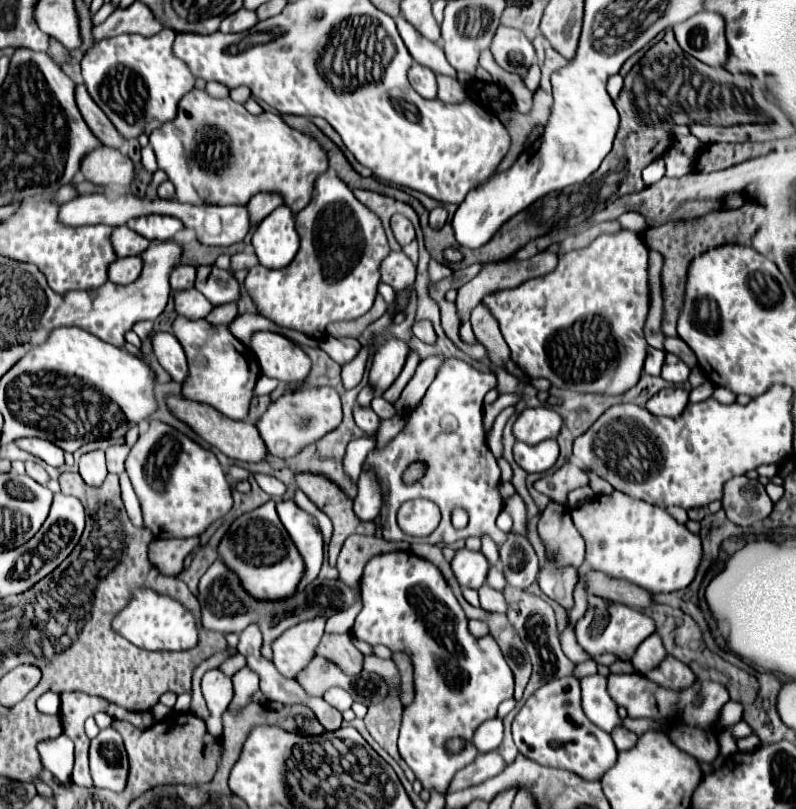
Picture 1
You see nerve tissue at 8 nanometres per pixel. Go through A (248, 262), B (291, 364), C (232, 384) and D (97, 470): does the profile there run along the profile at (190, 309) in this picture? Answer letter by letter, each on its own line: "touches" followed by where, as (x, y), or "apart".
A: apart
B: apart
C: touches (190, 319)
D: apart

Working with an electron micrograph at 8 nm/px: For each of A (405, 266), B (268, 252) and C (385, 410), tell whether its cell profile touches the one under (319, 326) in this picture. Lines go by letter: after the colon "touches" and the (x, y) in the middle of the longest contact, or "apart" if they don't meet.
A: touches (380, 266)
B: touches (296, 252)
C: apart

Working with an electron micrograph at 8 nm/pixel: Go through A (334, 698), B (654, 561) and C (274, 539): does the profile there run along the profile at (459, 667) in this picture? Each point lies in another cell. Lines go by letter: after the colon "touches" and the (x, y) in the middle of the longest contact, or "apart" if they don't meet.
A: apart
B: apart
C: apart

